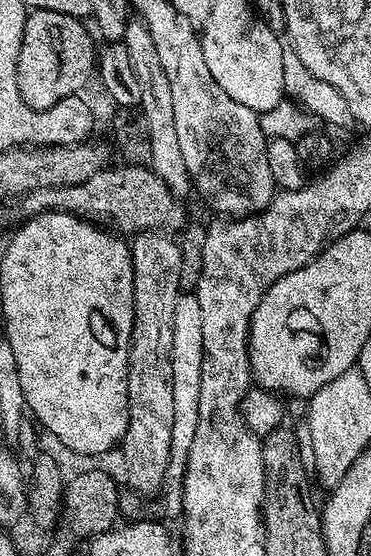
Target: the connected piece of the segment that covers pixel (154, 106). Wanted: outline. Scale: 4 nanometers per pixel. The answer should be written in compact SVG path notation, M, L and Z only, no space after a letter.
M131 20L125 29L123 39L128 54L131 55L131 66L135 68L135 80L139 80L139 107L143 120L147 120L147 136L151 140L151 160L149 169L167 184L167 188L175 196L181 196L194 189L193 179L187 172L187 164L183 160L183 151L179 149L179 136L175 128L175 112L171 97L171 84L167 80L167 72L163 72L163 64L159 60L159 52L155 49L155 40L151 40L149 25L140 20Z

